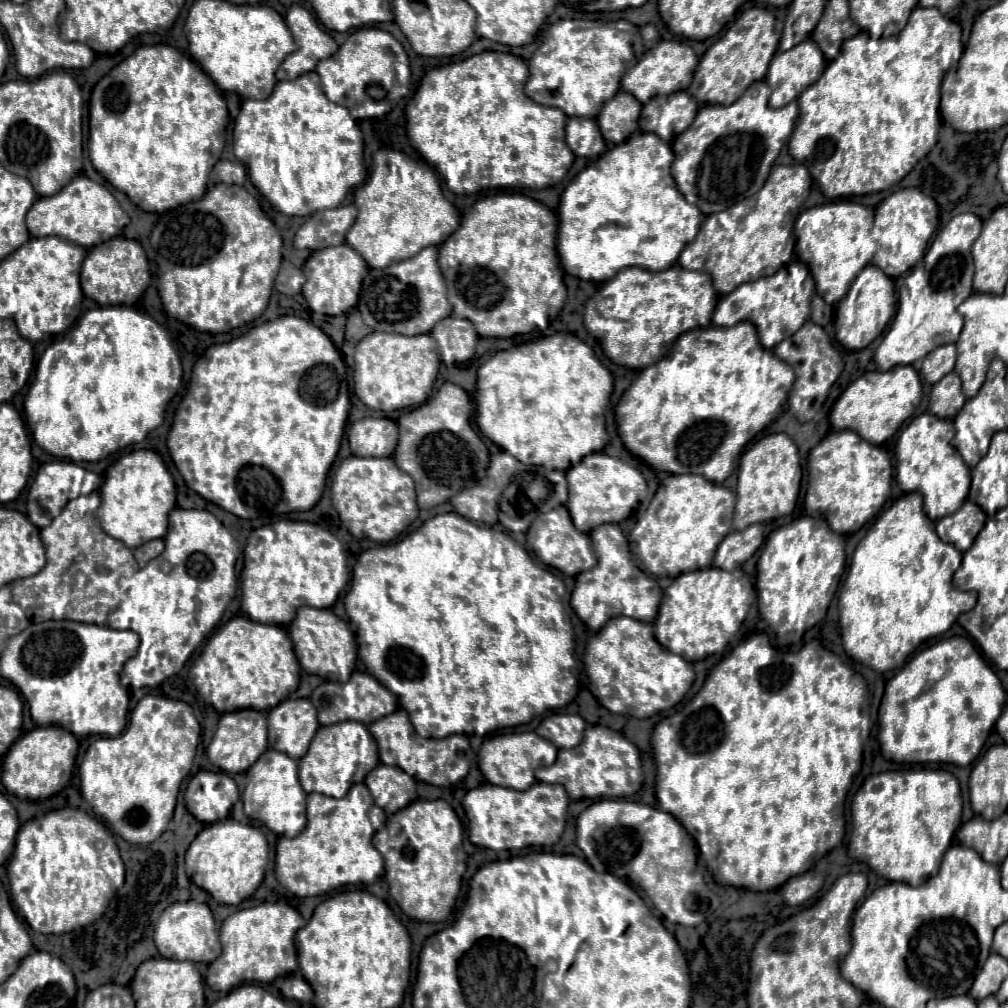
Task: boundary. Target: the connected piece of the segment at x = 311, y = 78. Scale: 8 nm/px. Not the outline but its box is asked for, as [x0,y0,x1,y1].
[234,72,366,216]

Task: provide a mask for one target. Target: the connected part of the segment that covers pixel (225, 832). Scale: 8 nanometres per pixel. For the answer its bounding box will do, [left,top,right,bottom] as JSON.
[186,818,268,904]

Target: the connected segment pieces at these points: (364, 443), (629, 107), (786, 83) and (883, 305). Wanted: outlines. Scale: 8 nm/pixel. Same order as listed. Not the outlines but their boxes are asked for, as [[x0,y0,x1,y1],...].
[[348,418,398,456],[598,90,642,144],[766,40,826,108],[836,264,894,350]]

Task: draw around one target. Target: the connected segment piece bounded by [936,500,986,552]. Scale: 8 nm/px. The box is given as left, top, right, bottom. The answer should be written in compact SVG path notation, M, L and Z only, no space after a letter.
M966 500L958 512L936 522L936 532L944 542L954 544L960 552L966 552L980 528L984 526L984 522L986 514L982 512L982 508Z

